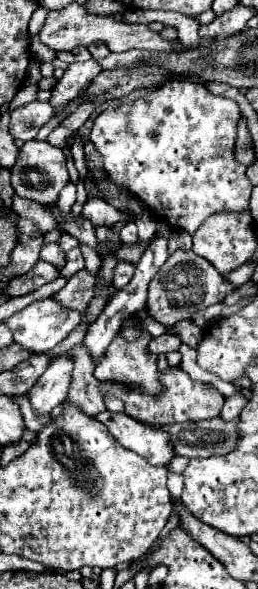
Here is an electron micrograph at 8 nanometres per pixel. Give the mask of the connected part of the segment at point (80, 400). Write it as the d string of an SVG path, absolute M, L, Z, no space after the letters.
M83 343L75 345L67 355L73 357L75 369L71 373L71 385L69 385L69 395L67 401L79 407L87 415L97 415L101 407L105 407L103 397L99 395L97 381L93 375L93 359L91 353L83 347Z

